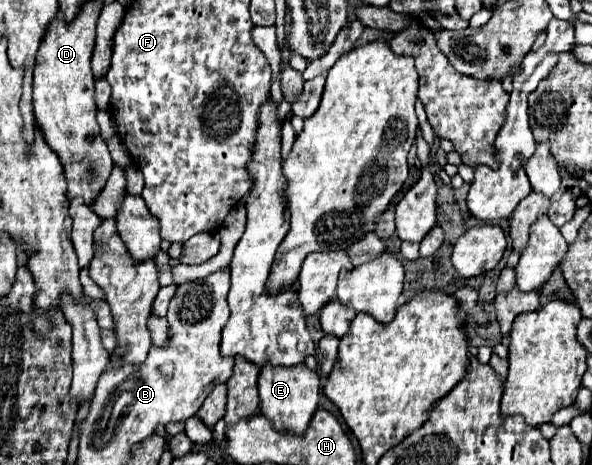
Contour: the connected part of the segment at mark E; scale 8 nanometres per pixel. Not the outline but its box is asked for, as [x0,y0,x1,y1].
[258,366,320,434]

